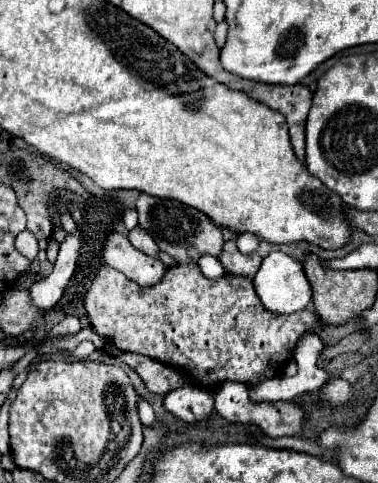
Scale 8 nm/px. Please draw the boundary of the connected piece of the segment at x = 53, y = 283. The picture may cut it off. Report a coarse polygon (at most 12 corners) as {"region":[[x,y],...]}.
{"region":[[79,231],[61,243],[55,269],[31,285],[37,309],[51,309],[75,271]]}

